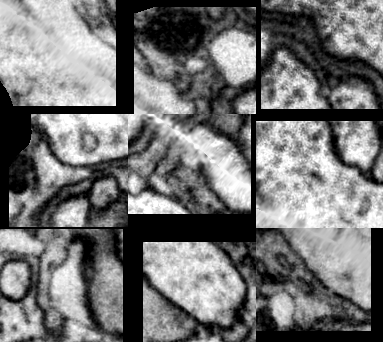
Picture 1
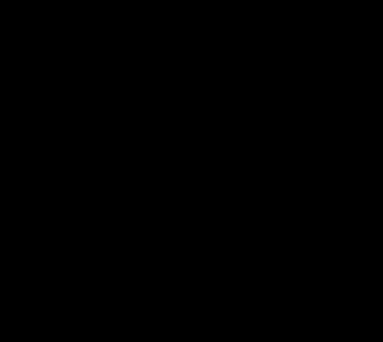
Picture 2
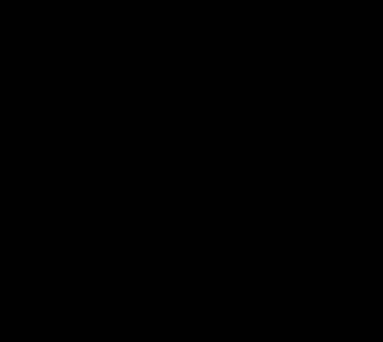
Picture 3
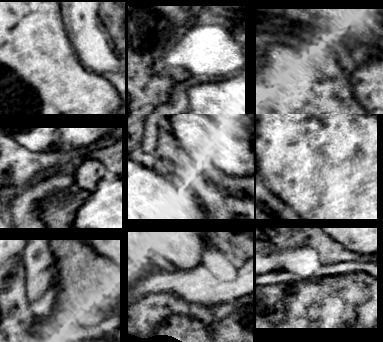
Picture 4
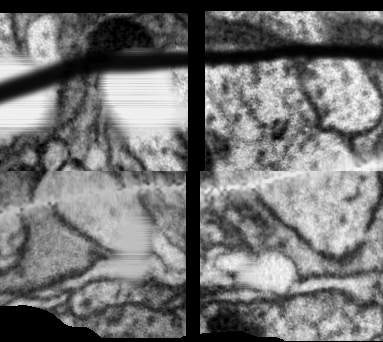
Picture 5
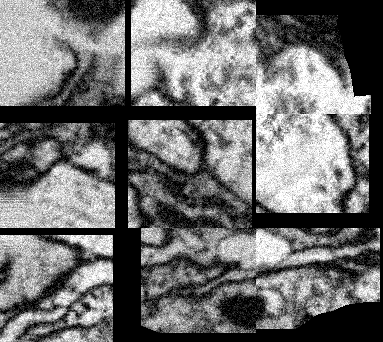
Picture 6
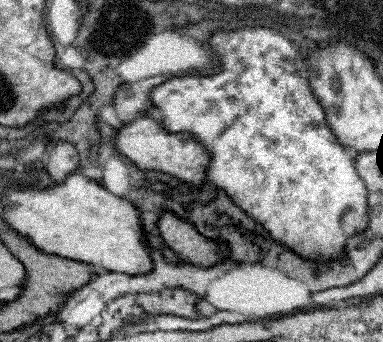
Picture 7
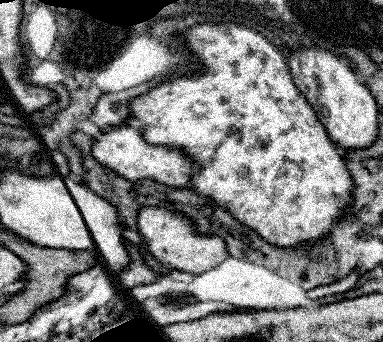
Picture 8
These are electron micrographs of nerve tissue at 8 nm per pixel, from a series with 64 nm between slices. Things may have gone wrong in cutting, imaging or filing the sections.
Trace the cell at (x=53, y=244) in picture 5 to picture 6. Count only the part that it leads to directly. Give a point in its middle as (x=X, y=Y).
(x=35, y=264)

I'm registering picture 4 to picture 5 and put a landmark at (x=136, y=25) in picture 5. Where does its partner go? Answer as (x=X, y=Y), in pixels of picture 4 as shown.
(x=155, y=11)

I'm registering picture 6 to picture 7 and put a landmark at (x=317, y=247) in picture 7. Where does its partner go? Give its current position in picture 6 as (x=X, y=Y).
(x=296, y=202)

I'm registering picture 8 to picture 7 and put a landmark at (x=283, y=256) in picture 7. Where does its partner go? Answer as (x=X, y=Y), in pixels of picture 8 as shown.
(x=273, y=259)

